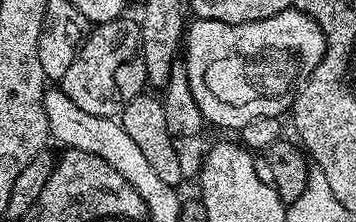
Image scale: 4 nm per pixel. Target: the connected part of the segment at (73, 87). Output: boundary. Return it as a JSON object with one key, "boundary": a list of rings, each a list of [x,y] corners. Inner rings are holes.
{"boundary":[[[120,17],[98,24],[73,57],[73,65],[61,80],[61,90],[85,113],[115,117],[122,112],[133,83],[145,83],[142,57],[142,29],[133,18]]]}

